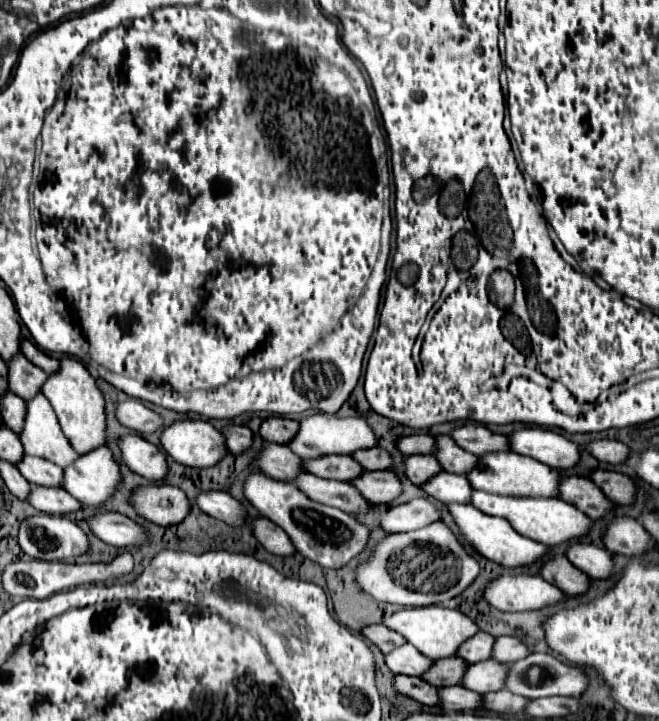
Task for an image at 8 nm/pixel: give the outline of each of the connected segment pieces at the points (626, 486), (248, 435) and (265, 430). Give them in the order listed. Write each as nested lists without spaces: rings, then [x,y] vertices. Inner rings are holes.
[[[593,469],[589,473],[589,479],[613,503],[633,503],[635,495],[637,495],[637,485],[627,475],[621,475],[621,473],[615,473],[615,471]]]
[[[227,425],[221,429],[221,435],[225,437],[225,445],[227,449],[231,449],[231,453],[241,453],[243,449],[247,449],[253,441],[253,433],[251,429],[243,427],[243,425]]]
[[[269,417],[261,423],[259,433],[265,441],[285,445],[285,443],[289,443],[289,437],[293,437],[293,433],[297,433],[297,421],[289,419],[289,417]]]

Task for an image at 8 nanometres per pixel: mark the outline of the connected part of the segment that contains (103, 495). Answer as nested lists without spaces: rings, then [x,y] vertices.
[[[107,447],[79,455],[63,469],[63,489],[83,505],[105,503],[119,483],[119,465]]]

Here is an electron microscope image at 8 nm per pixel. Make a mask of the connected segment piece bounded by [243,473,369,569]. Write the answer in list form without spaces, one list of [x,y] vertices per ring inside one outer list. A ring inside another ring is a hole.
[[[251,473],[243,483],[243,495],[263,517],[269,517],[285,533],[289,533],[289,539],[303,557],[319,563],[321,567],[341,569],[367,545],[367,529],[361,529],[361,525],[351,521],[351,517],[341,509],[325,507],[317,501],[311,501],[309,497],[303,497],[303,493],[293,483],[277,481],[265,477],[263,473]]]

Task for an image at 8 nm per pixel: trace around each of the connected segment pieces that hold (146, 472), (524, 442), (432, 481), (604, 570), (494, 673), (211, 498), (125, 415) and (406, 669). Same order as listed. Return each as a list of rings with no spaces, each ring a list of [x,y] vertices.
[[[123,435],[119,439],[119,449],[121,449],[121,461],[127,469],[133,473],[145,477],[147,481],[159,481],[167,473],[167,463],[165,463],[165,453],[145,441],[141,435]]]
[[[541,427],[513,431],[509,435],[509,447],[513,453],[533,457],[553,469],[569,469],[579,461],[579,449],[575,443]]]
[[[441,471],[433,477],[429,477],[425,483],[419,485],[429,497],[441,501],[441,503],[469,503],[471,485],[465,481],[463,475]]]
[[[569,543],[567,559],[589,577],[609,577],[613,569],[611,553],[591,543]]]
[[[487,659],[473,663],[465,669],[465,675],[461,679],[461,685],[469,691],[475,693],[489,693],[489,691],[499,691],[503,689],[503,679],[505,679],[505,669],[509,665],[497,665],[497,661]]]
[[[201,491],[195,497],[195,505],[203,513],[207,513],[207,515],[211,515],[215,519],[221,519],[221,521],[225,521],[229,525],[241,525],[243,523],[241,519],[243,519],[245,511],[229,493],[223,493],[223,491]]]
[[[129,399],[129,403],[127,401],[117,403],[115,415],[117,415],[117,419],[119,419],[121,425],[125,425],[129,429],[135,429],[139,433],[159,431],[163,427],[163,419],[155,411],[147,409],[137,399]]]
[[[409,643],[395,647],[391,653],[385,655],[385,665],[397,675],[421,675],[425,667],[431,665],[431,659],[417,653],[417,649],[413,649]]]

